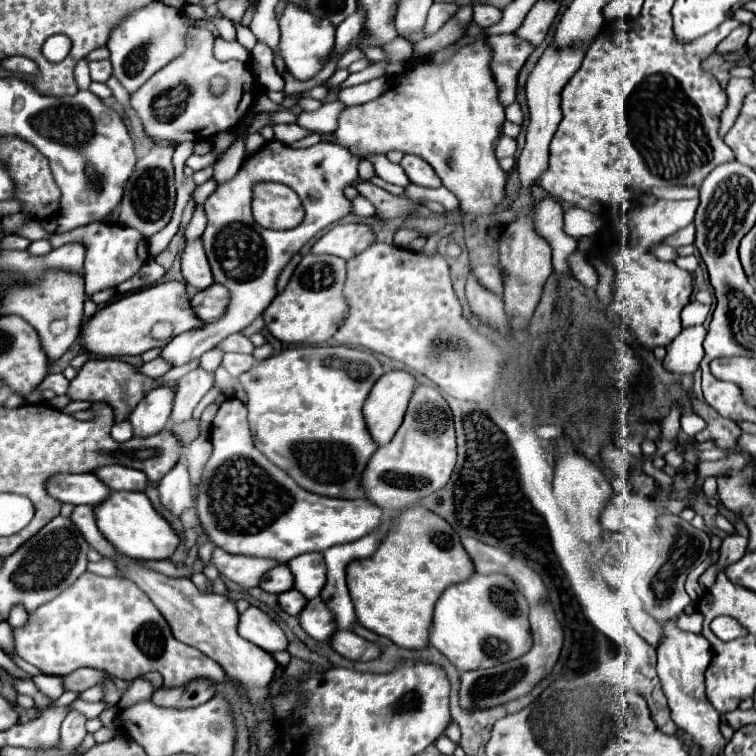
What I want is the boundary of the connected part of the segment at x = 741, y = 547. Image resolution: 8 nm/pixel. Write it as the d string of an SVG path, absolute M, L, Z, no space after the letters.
M727 535L721 543L721 549L719 549L719 567L723 565L729 565L733 561L739 561L741 555L745 555L745 537L739 537L739 535Z

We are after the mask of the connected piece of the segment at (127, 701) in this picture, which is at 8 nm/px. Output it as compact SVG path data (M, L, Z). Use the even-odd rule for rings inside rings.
M145 681L143 685L131 683L131 685L123 691L123 697L121 697L121 709L127 709L131 703L137 703L137 701L141 701L141 699L151 697L151 693L153 693L153 683L151 683L151 681Z

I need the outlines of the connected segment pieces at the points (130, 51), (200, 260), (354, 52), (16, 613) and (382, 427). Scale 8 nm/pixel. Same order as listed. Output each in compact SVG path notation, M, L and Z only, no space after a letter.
M151 1L149 5L129 13L109 33L107 49L111 53L109 59L113 65L113 75L129 93L137 91L153 73L163 69L167 63L177 59L185 51L187 29L195 23L197 19L193 19L185 11L169 7L161 1Z
M201 239L193 241L193 245L189 245L189 249L183 251L181 255L181 271L185 281L195 287L197 291L207 289L209 285L213 285L213 275L211 275L211 267L207 263Z
M357 47L353 48L341 58L337 65L337 69L348 68L353 62L362 58L366 58L364 54L360 52Z
M13 607L11 615L9 615L9 625L11 625L13 629L17 629L17 627L23 627L25 621L27 621L25 609L23 609L23 607Z
M389 371L373 385L363 415L375 443L385 445L391 441L415 389L417 381L407 371Z

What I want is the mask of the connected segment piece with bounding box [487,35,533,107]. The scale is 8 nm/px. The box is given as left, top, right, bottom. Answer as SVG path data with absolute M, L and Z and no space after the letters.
M493 35L487 43L493 51L489 69L497 85L499 101L503 107L509 107L515 101L517 73L523 67L523 61L531 55L533 47L525 45L523 41L517 41L517 37L513 35Z

